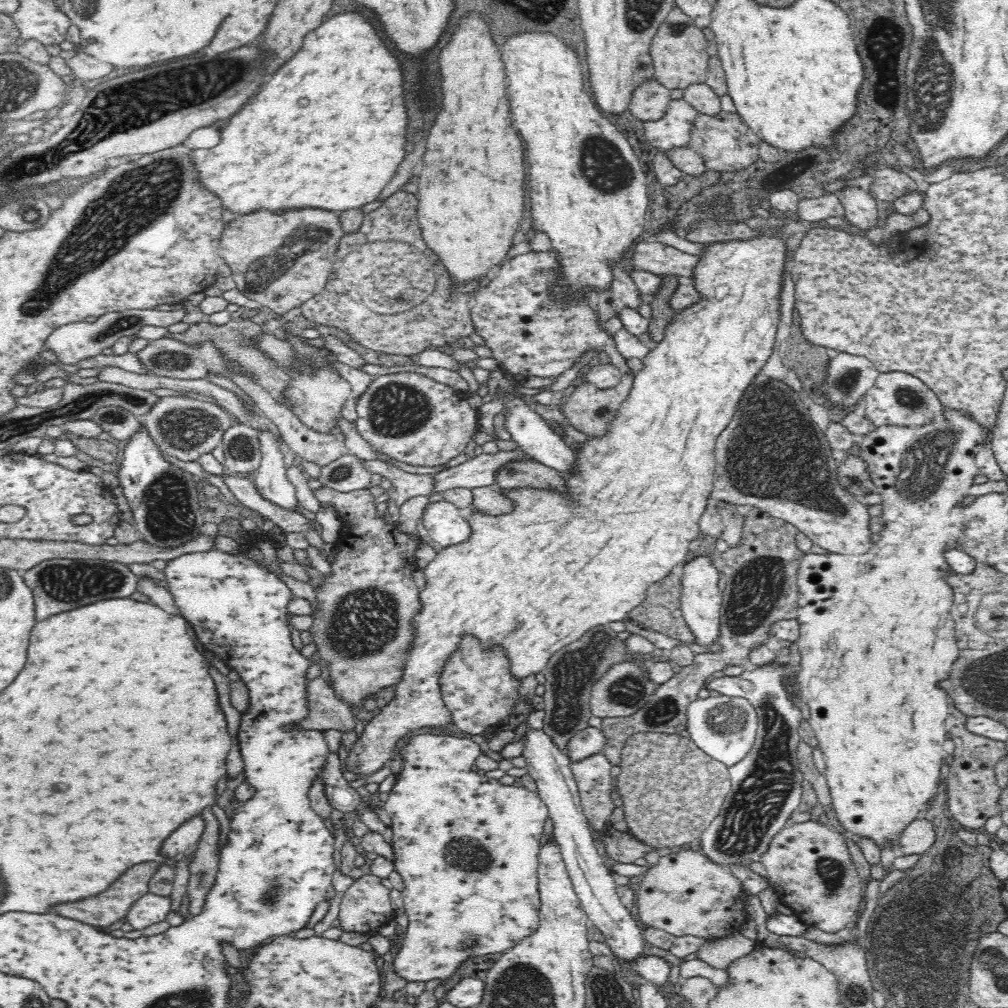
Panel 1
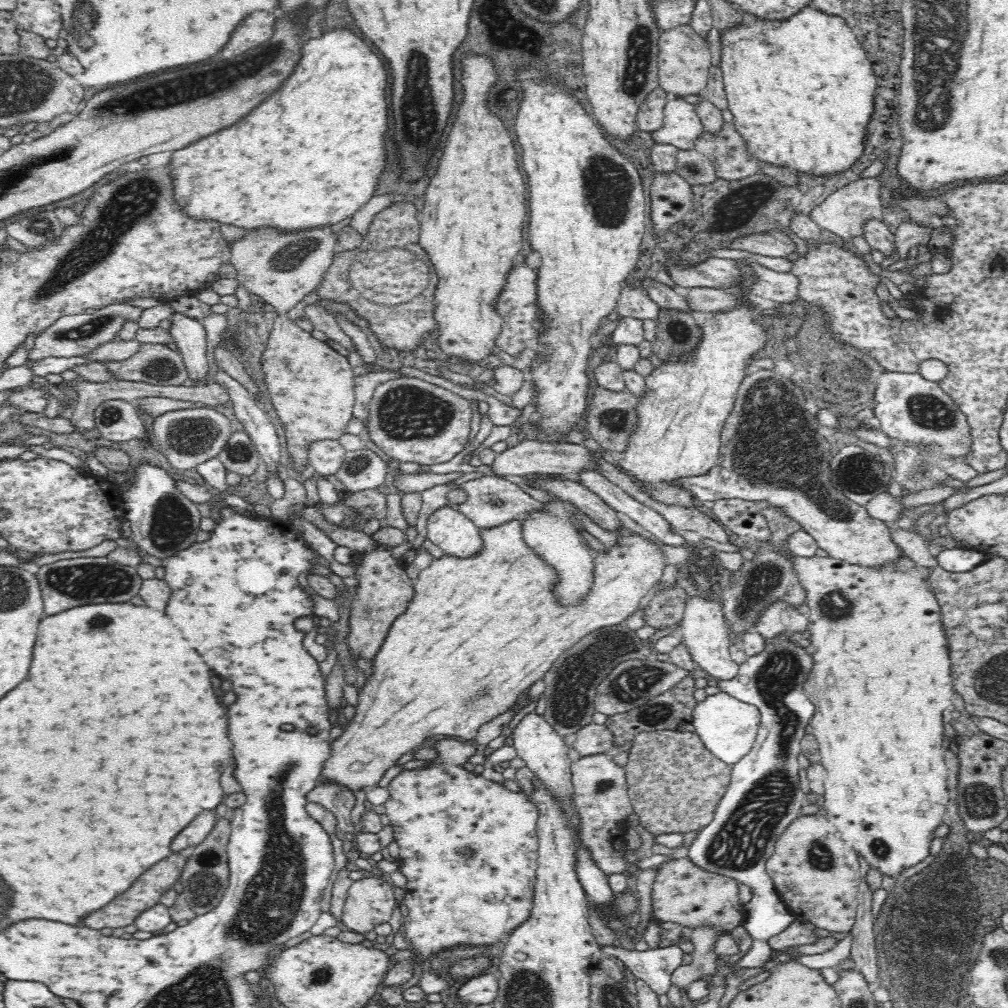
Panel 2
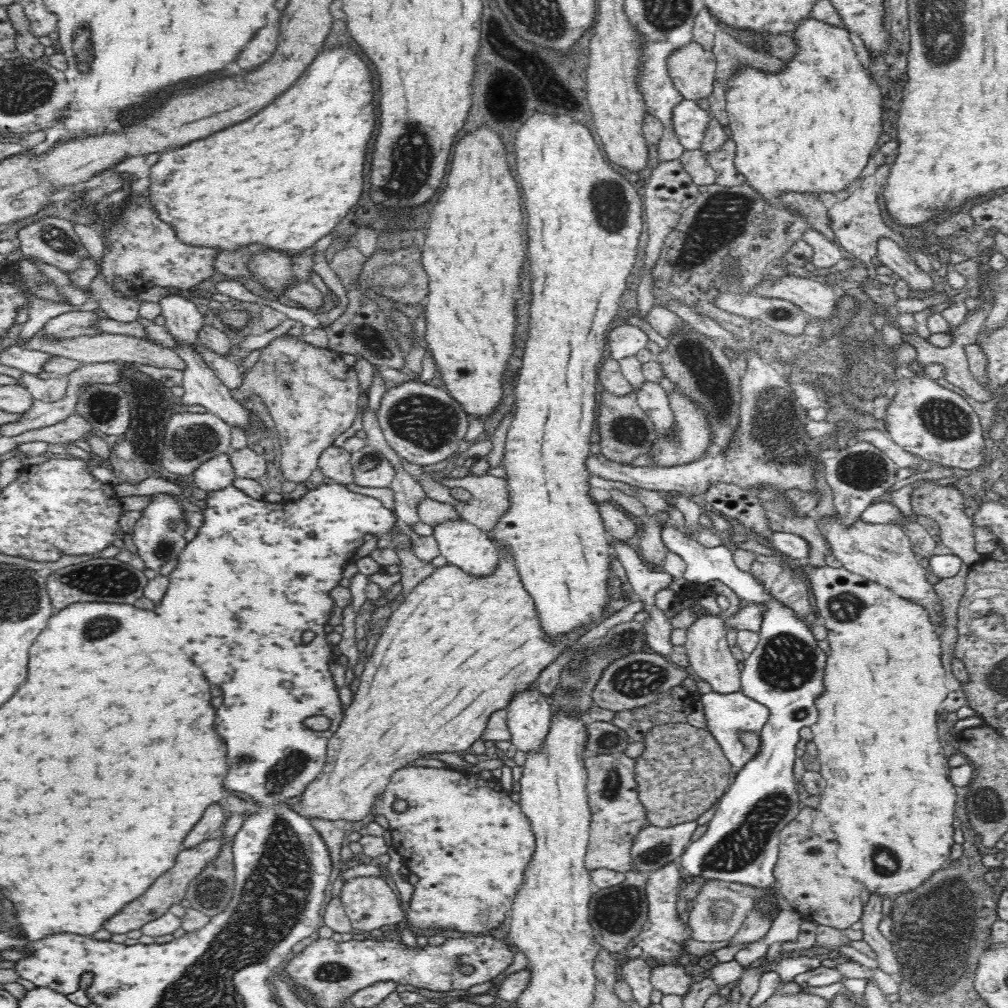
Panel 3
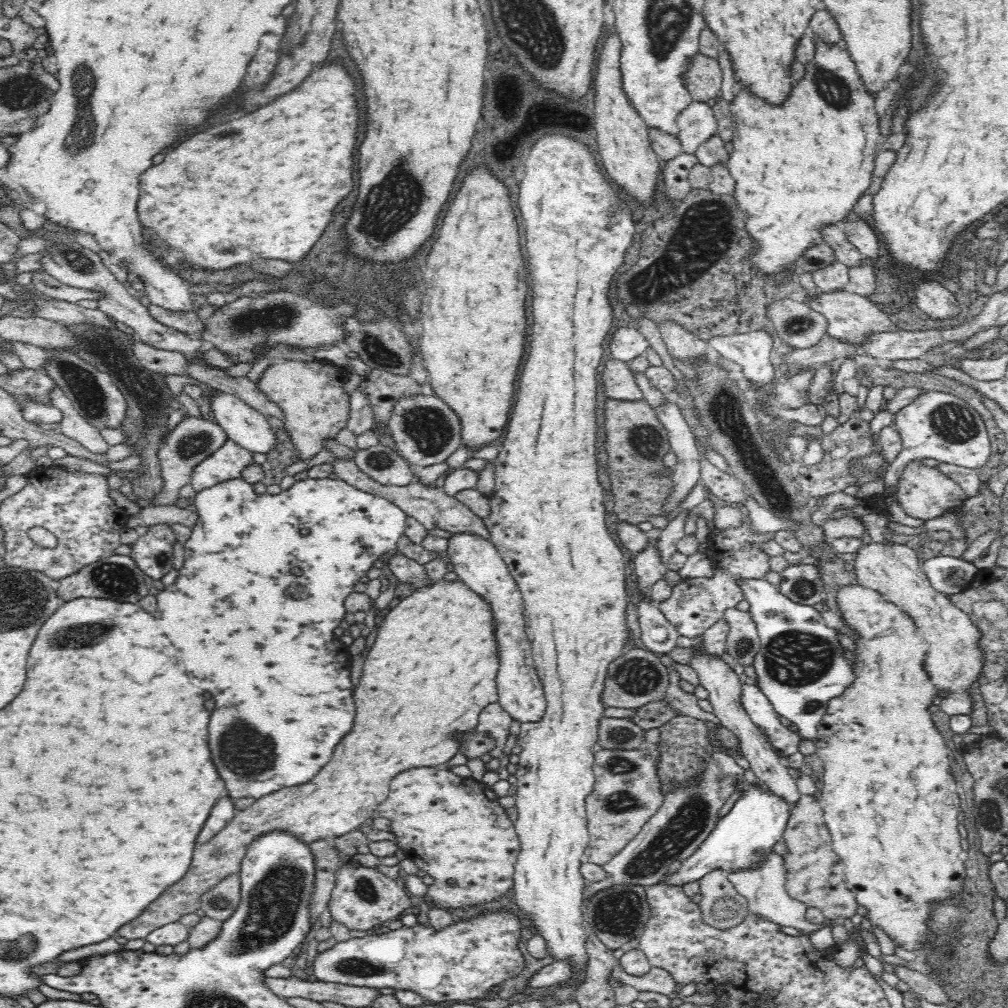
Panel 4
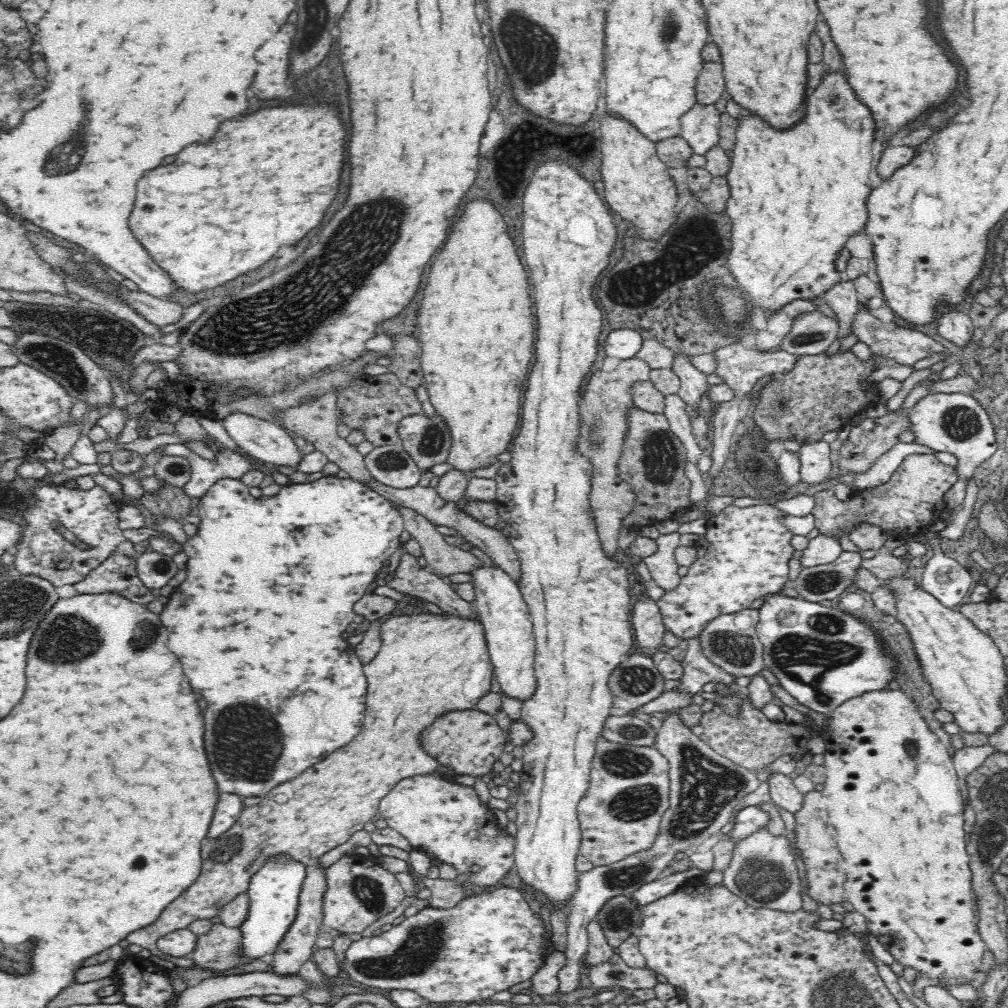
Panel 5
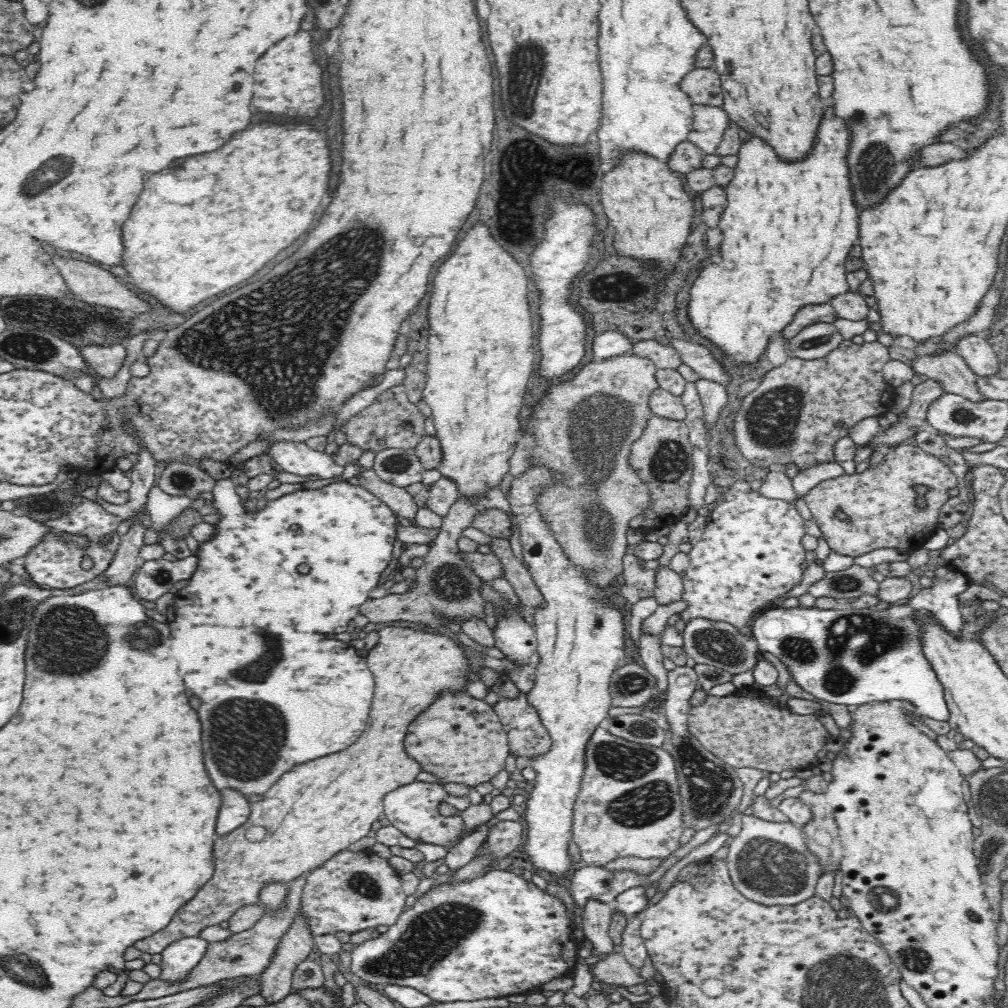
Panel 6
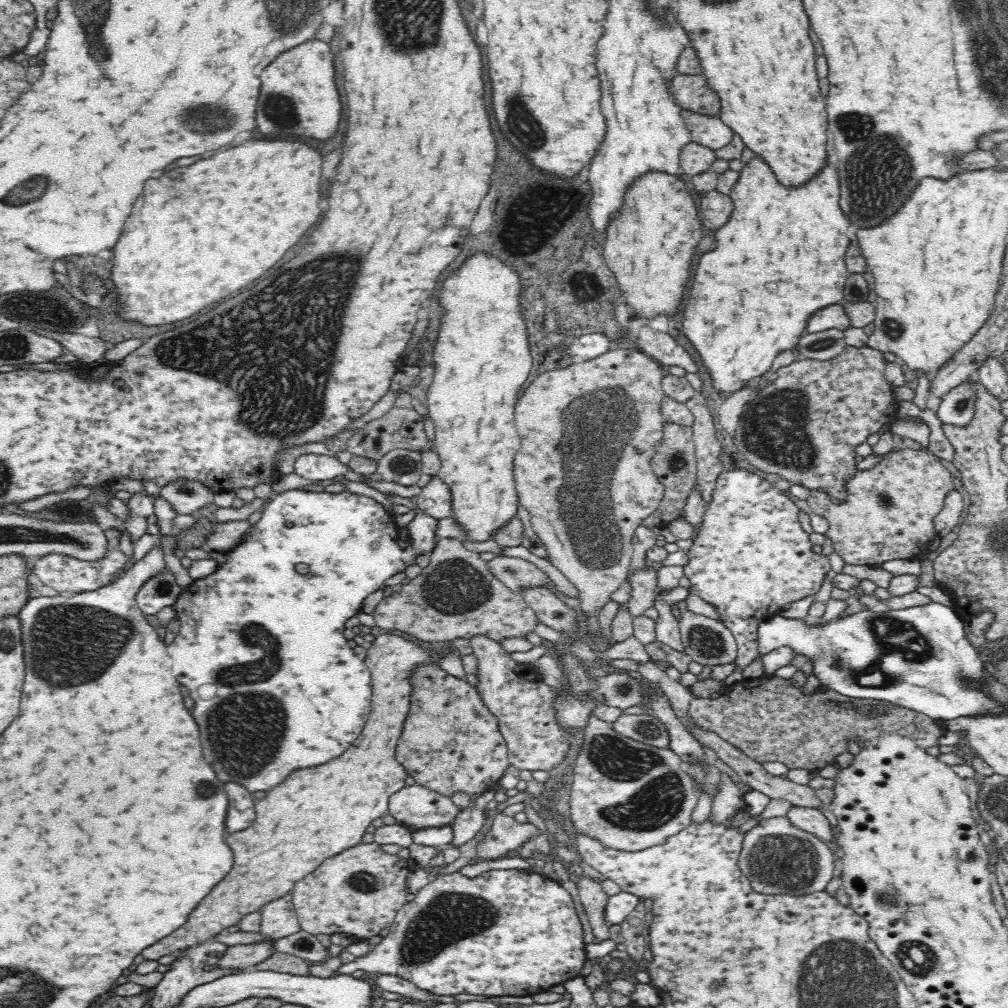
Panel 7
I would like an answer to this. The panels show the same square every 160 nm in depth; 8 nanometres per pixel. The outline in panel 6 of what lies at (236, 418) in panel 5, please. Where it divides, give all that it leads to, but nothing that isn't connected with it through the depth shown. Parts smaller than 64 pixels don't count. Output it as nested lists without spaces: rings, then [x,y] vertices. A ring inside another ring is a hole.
[[[272,432],[258,436],[258,441],[264,441],[266,455],[281,468],[292,475],[317,479],[333,479],[341,477],[344,467],[334,462],[332,456],[313,450],[303,442],[291,440],[273,440]]]

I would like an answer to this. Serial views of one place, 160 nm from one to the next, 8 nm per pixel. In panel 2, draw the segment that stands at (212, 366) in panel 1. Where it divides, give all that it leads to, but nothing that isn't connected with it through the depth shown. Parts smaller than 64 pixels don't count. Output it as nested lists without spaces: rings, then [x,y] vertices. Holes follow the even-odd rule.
[[[144,344],[131,358],[105,365],[118,380],[180,386],[190,378],[180,352],[166,344]]]

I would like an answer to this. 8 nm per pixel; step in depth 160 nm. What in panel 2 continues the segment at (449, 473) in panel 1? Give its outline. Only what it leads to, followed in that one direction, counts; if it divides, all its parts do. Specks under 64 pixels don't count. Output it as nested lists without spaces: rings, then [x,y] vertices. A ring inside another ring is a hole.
[[[521,440],[518,444],[508,447],[503,452],[496,454],[494,462],[488,464],[488,470],[494,473],[493,476],[497,478],[509,478],[518,480],[526,475],[561,475],[561,476],[574,476],[584,470],[584,468],[591,468],[595,471],[594,463],[590,457],[590,451],[584,445],[573,444],[573,443],[558,443],[558,442],[542,442],[538,440]]]

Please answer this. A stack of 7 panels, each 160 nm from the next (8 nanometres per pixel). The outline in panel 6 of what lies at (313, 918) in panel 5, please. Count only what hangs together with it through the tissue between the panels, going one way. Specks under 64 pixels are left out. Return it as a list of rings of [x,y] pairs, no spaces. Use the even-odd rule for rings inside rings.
[[[298,908],[292,924],[280,936],[270,965],[258,976],[261,979],[260,994],[267,1004],[280,1002],[292,993],[292,975],[307,960],[314,948],[314,934],[309,930],[309,916]]]

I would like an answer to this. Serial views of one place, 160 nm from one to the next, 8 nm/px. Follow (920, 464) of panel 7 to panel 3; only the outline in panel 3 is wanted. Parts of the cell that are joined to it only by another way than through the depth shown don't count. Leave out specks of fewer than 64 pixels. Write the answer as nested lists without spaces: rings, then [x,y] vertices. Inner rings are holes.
[[[934,483],[924,484],[912,494],[910,502],[912,504],[913,513],[919,514],[920,516],[926,515],[928,518],[936,520],[941,528],[940,536],[942,542],[944,542],[948,548],[951,548],[953,553],[959,556],[964,563],[971,566],[984,558],[979,552],[976,552],[975,526],[972,524],[972,518],[969,518],[964,513],[964,505],[962,504],[964,498],[962,494],[954,488],[954,485],[949,488],[938,488]]]

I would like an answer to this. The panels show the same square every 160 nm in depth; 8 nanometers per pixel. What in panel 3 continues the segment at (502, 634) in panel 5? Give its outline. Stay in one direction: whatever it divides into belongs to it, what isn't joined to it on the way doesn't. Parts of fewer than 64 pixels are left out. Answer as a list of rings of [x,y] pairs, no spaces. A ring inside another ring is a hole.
[[[464,519],[432,526],[438,548],[449,564],[470,574],[490,574],[498,566],[498,549],[490,533]],[[536,686],[520,691],[506,708],[511,744],[526,754],[541,751],[553,717],[549,699]]]

